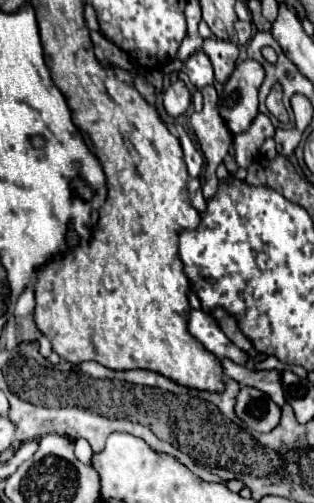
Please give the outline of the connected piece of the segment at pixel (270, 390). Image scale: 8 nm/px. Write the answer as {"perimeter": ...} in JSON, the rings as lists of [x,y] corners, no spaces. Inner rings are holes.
{"perimeter":[[[221,358],[219,362],[221,362],[221,366],[223,366],[223,374],[225,374],[225,376],[233,378],[235,382],[239,382],[239,384],[243,384],[243,386],[259,388],[261,392],[265,392],[267,396],[271,396],[271,400],[273,400],[277,406],[283,406],[283,404],[285,404],[279,370],[271,370],[271,372],[265,372],[265,370],[247,370],[245,366],[235,364],[235,362],[227,360],[227,358]]]}

